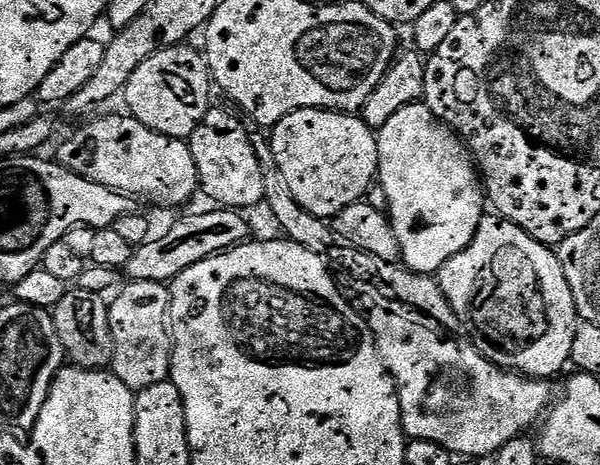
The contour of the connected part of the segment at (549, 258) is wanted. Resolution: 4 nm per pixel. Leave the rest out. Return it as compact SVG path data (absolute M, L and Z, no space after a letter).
M495 213L485 214L484 220L478 225L478 229L466 250L450 257L450 261L446 261L446 265L440 268L438 282L450 309L454 309L465 336L478 349L478 353L482 353L482 357L489 359L495 367L503 367L506 371L519 373L525 377L548 381L551 380L551 375L556 375L564 366L566 368L569 366L572 358L572 346L574 345L574 333L578 326L578 316L574 297L570 293L570 285L566 281L566 273L562 273L560 256L553 248L547 247L545 243L534 241L534 237L527 235L518 225L514 225L508 219L500 218Z

